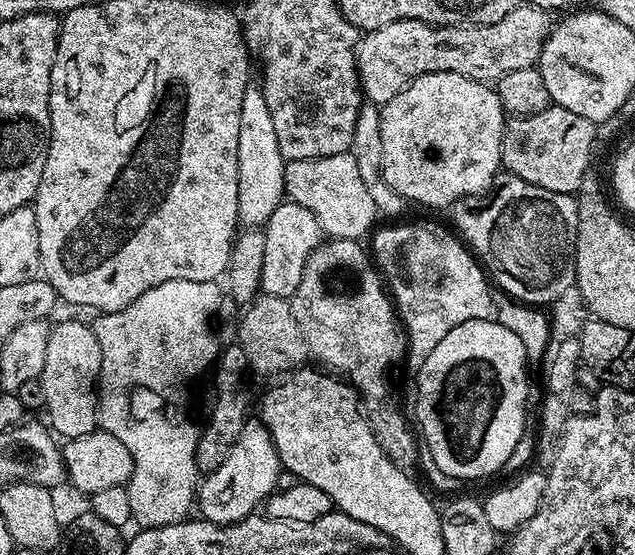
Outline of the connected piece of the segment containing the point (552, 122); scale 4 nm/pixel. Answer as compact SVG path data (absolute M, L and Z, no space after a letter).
M552 105L529 117L511 117L506 120L502 166L511 170L508 172L514 178L529 181L529 185L570 195L578 192L581 181L589 173L590 167L587 166L591 163L591 150L594 149L595 143L597 144L596 124L590 123L585 117L577 117L577 113L569 113L569 109Z

